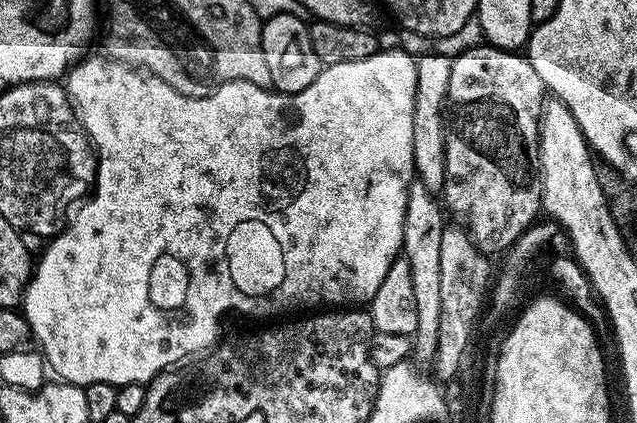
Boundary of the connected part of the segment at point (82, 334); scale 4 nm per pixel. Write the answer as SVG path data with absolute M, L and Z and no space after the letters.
M382 47L377 53L368 55L368 59L325 66L320 75L304 87L304 91L280 93L273 88L256 87L256 83L229 81L215 87L206 97L184 95L159 77L109 55L90 56L83 56L67 72L64 84L71 103L78 108L77 124L90 136L98 159L92 192L73 214L74 222L72 217L62 232L42 249L20 306L22 316L30 324L33 340L42 344L38 344L42 356L48 359L49 368L54 368L61 380L83 387L94 383L117 387L126 384L145 386L159 373L173 370L177 361L193 353L205 354L213 350L223 336L222 320L229 313L243 313L246 317L278 317L301 305L358 307L380 291L388 267L402 248L404 207L415 174L412 125L417 65L415 58L405 49Z

